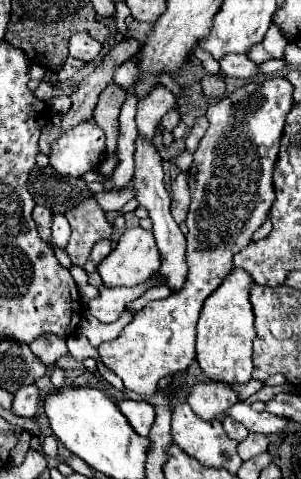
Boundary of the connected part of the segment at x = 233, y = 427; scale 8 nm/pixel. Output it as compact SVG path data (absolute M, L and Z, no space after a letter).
M223 417L221 423L223 423L225 433L227 433L231 439L235 439L235 441L243 441L243 439L247 439L247 435L249 435L247 427L235 423L235 419L227 419L227 417Z

